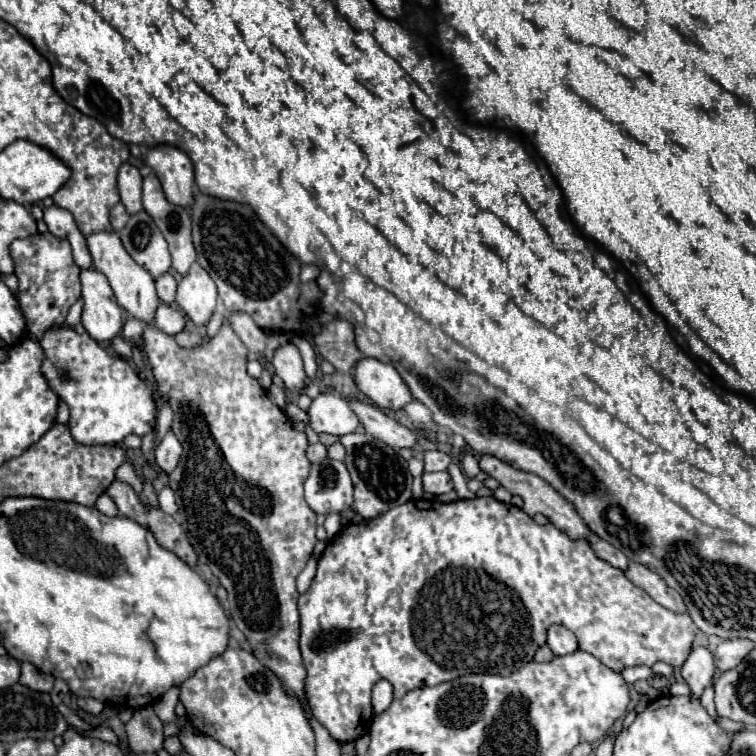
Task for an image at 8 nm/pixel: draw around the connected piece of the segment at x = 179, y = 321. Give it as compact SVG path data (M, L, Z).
M161 304L157 308L157 316L155 316L155 326L159 330L165 330L165 334L175 336L177 332L181 332L187 324L187 316L181 308L177 306L169 306L169 304Z

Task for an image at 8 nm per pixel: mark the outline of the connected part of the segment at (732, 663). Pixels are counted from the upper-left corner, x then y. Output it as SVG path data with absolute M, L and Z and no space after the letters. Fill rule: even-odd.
M731 638L723 640L715 650L715 666L719 670L731 670L735 668L751 650L755 648L755 642L749 638Z

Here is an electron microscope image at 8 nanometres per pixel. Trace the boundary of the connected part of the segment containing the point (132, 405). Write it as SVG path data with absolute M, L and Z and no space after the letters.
M59 326L51 328L43 334L41 346L45 350L45 360L41 372L47 376L51 388L57 392L61 400L67 402L69 406L69 426L71 434L79 444L121 444L125 436L137 434L145 436L153 432L155 418L157 418L157 398L155 398L155 388L149 380L143 380L137 372L137 368L117 356L109 354L105 348L101 348L87 332L77 334L73 328Z

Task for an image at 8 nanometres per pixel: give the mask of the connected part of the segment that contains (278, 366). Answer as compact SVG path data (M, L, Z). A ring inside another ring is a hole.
M287 342L279 346L273 354L273 366L275 366L275 374L285 382L287 390L303 392L303 380L307 378L307 374L303 370L301 354L295 344Z

